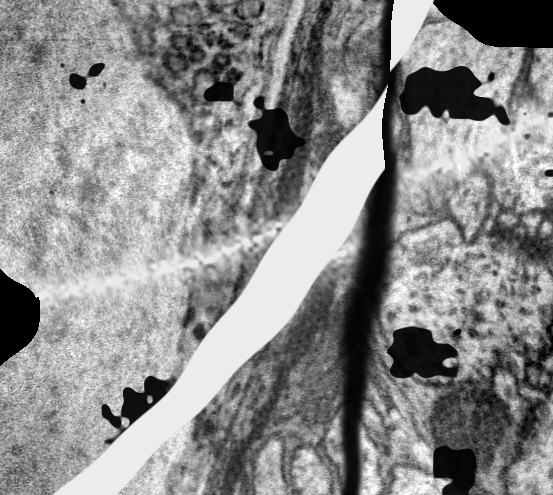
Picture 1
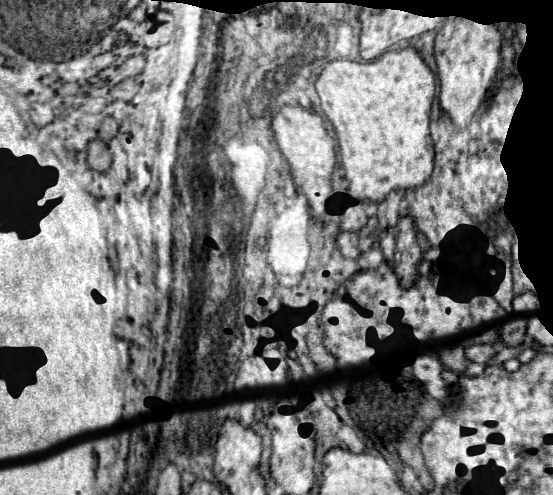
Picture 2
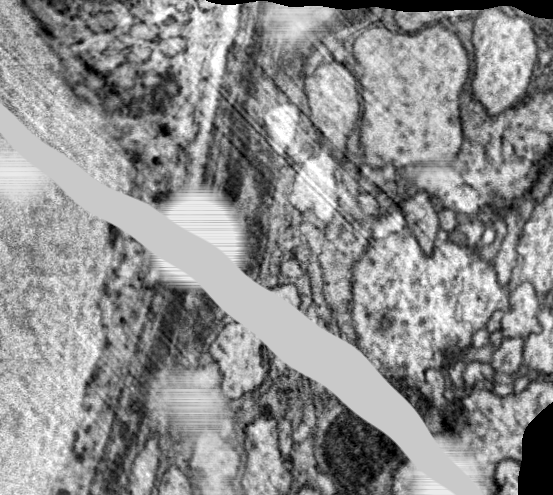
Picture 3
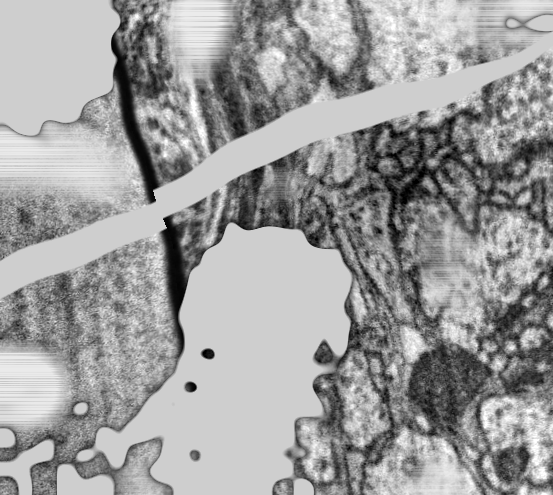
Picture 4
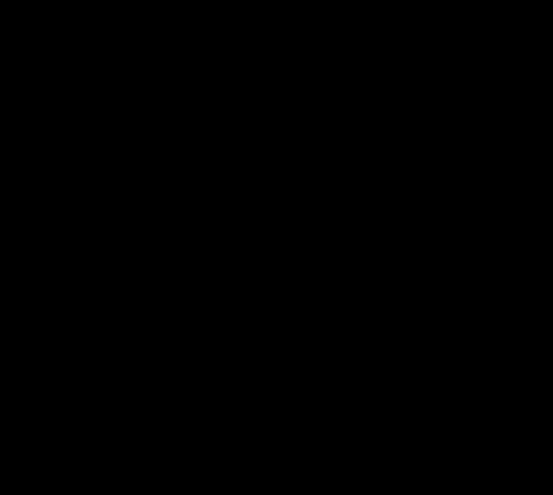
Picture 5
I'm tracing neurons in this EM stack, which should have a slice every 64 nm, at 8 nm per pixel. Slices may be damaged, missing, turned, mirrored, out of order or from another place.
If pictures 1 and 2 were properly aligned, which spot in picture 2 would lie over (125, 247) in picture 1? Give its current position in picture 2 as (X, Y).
(59, 339)

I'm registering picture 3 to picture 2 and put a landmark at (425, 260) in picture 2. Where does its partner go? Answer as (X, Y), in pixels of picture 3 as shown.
(443, 229)

